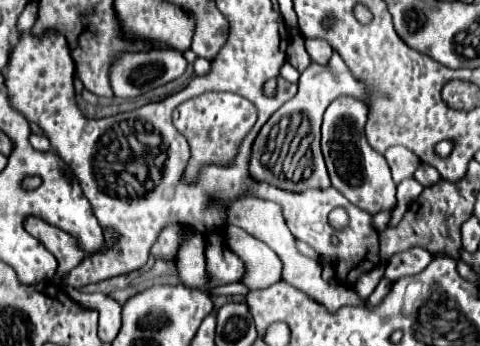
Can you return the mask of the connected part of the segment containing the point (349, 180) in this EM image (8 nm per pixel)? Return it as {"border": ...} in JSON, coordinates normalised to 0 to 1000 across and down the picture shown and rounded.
{"border":[[[702,280],[677,321],[673,338],[673,396],[669,431],[685,488],[685,512],[694,540],[715,558],[735,592],[785,621],[794,610],[810,610],[823,598],[823,523],[815,512],[815,488],[802,471],[802,454],[785,442],[760,396],[765,361],[765,309],[735,280]]]}

